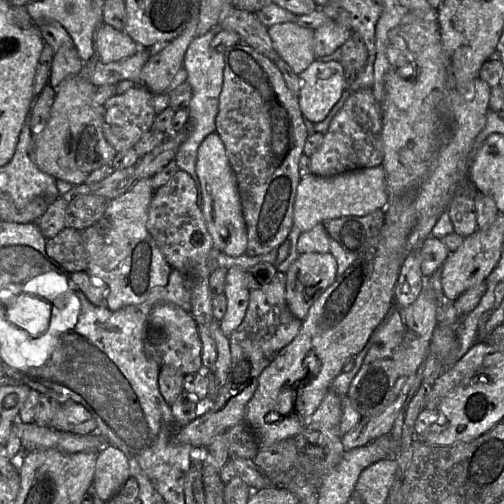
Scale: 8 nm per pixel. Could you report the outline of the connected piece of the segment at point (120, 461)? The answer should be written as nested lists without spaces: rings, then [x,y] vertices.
[[[105,445],[98,453],[93,485],[99,498],[108,502],[130,477],[126,456],[114,446]]]

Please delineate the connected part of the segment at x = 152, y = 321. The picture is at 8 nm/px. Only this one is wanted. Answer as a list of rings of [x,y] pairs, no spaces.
[[[160,304],[151,310],[143,332],[143,344],[146,354],[161,367],[173,367],[184,375],[201,371],[202,345],[197,324],[191,313],[176,305]]]

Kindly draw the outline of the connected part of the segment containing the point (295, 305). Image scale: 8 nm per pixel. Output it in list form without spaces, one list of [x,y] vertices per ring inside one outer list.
[[[329,252],[300,254],[285,273],[285,298],[291,313],[303,321],[309,308],[336,278],[337,262]]]

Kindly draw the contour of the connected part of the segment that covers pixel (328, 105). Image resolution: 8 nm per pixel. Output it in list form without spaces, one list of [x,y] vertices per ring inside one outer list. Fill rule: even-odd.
[[[315,59],[299,77],[303,116],[313,123],[324,120],[346,89],[344,67],[340,61]]]

